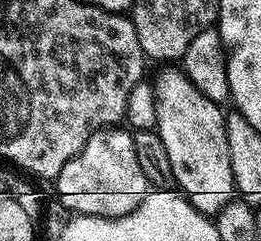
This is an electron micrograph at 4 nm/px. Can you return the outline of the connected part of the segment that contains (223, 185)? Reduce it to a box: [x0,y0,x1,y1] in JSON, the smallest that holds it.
[154,69,236,217]

